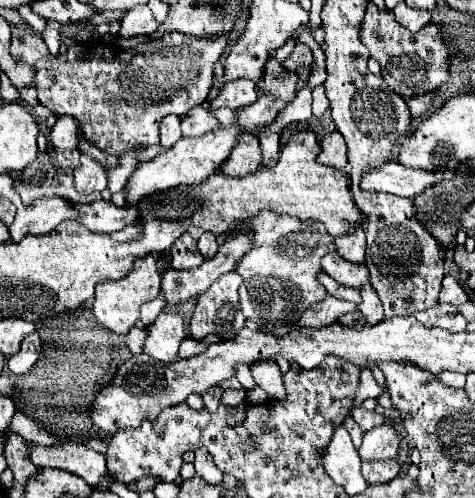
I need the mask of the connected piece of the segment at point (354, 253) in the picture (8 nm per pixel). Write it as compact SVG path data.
M359 227L355 233L351 233L347 237L337 237L335 247L337 247L337 253L345 261L363 265L365 263L365 231L363 231L363 227Z

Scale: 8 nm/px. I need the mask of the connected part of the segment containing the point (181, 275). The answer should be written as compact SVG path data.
M243 233L243 237L233 237L223 245L223 249L217 251L213 259L207 259L203 265L195 269L169 269L165 271L161 279L161 289L165 295L167 305L181 305L187 301L199 299L201 293L207 291L207 287L219 279L223 273L229 273L235 269L235 261L251 247L251 235Z

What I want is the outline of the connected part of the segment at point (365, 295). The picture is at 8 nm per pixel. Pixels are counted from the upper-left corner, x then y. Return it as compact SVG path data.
M361 285L361 305L359 305L359 311L365 315L367 319L367 325L377 325L379 321L383 321L383 305L375 293L375 289L371 285Z

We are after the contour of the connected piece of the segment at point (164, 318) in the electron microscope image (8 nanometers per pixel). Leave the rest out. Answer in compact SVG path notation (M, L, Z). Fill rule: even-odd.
M161 311L157 321L147 329L147 341L143 351L157 361L171 363L177 361L177 351L181 341L187 337L185 319L175 311Z

